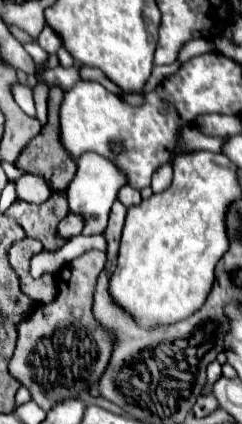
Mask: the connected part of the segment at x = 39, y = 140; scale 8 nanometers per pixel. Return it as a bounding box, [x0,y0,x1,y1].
[16,86,76,192]

